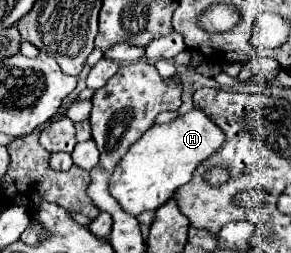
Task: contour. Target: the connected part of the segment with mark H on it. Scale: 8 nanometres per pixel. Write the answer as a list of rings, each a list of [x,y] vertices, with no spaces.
[[[197,108],[169,124],[155,124],[119,160],[109,180],[109,192],[119,206],[133,216],[147,210],[157,210],[173,198],[179,186],[191,180],[193,170],[209,158],[209,154],[213,154],[223,140],[225,138],[221,130],[217,130],[217,124],[209,122],[209,118],[205,118],[205,114]]]

